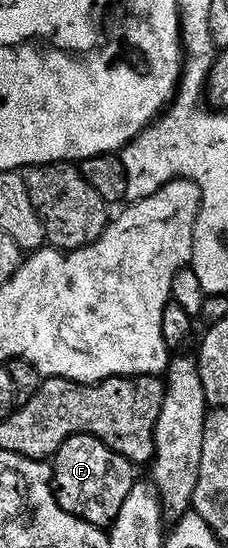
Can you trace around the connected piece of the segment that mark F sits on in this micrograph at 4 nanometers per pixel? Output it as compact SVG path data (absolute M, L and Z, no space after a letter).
M75 434L62 444L54 459L54 493L65 512L81 518L88 526L111 527L126 496L138 481L137 467L92 434Z

